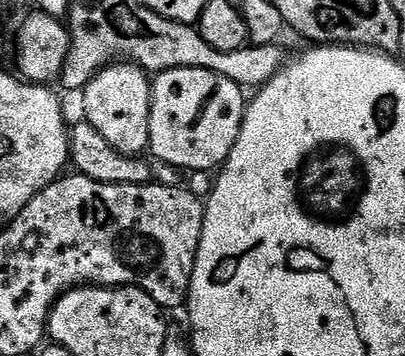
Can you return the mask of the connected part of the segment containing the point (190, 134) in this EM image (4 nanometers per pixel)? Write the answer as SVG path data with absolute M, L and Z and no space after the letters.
M175 68L161 72L152 80L150 134L148 135L151 155L156 155L162 163L169 164L172 168L189 168L192 172L219 169L230 154L230 150L234 150L234 142L238 142L245 111L245 89L230 78L201 68Z

